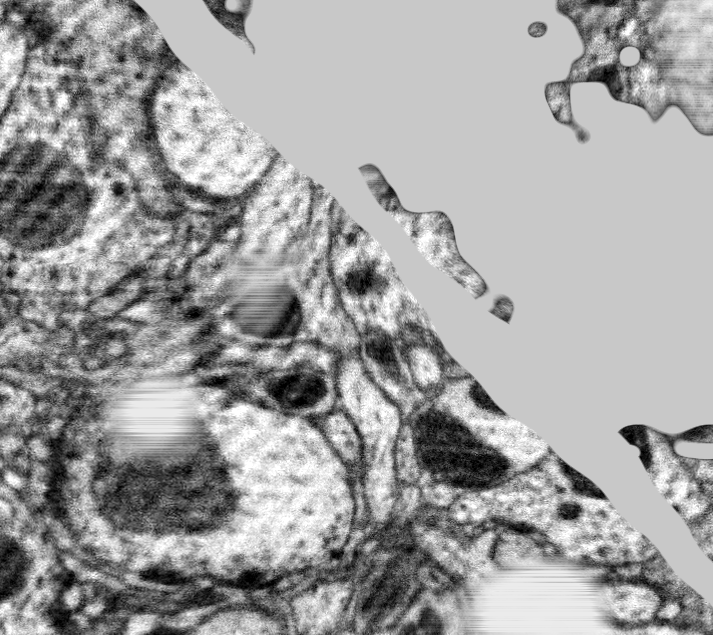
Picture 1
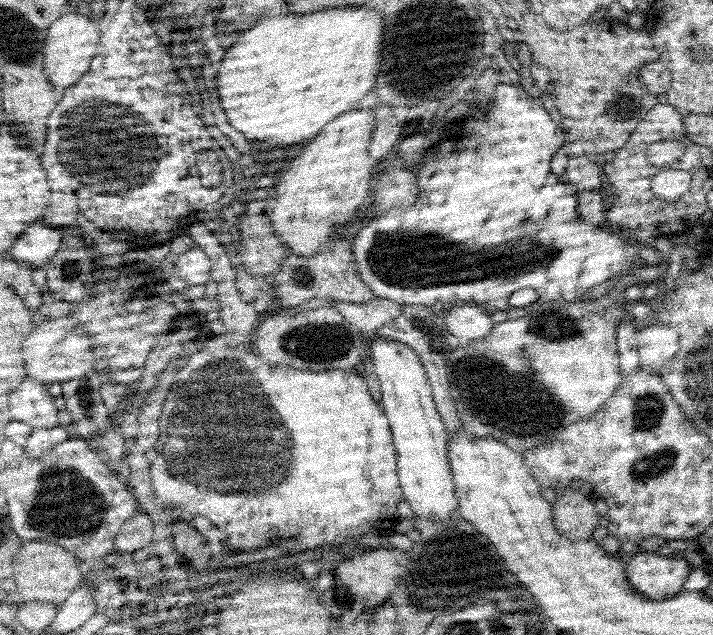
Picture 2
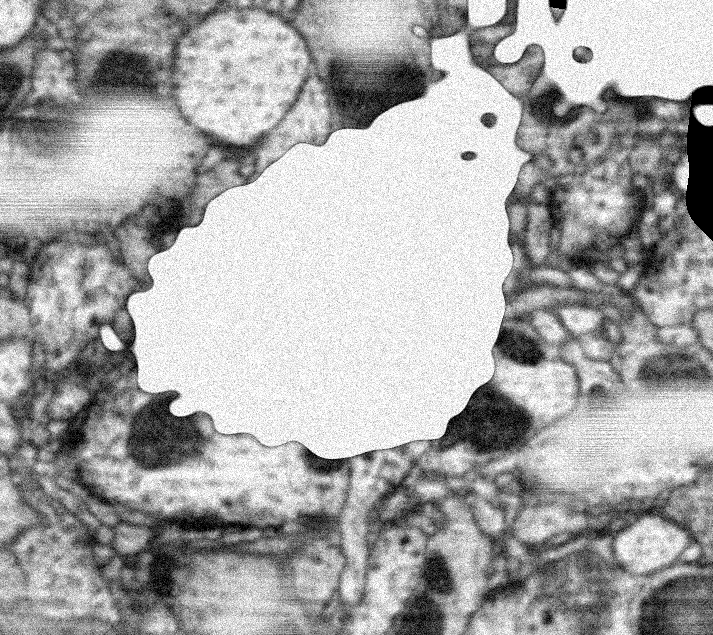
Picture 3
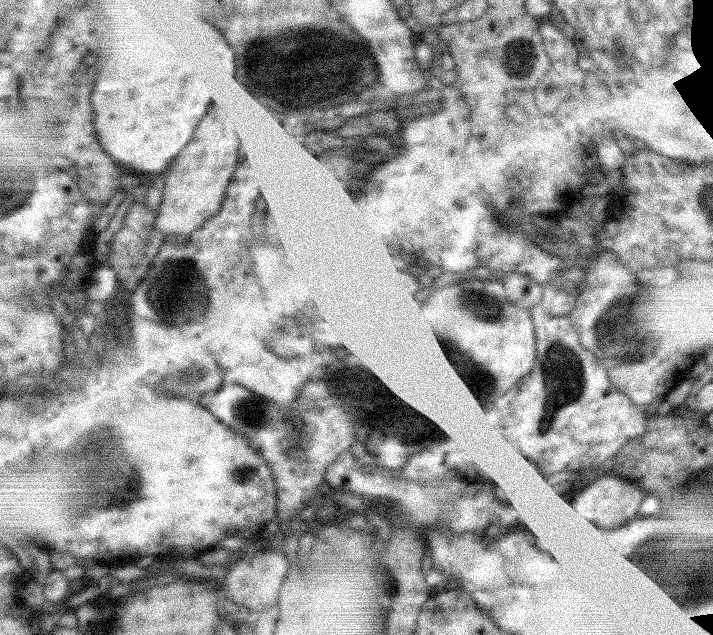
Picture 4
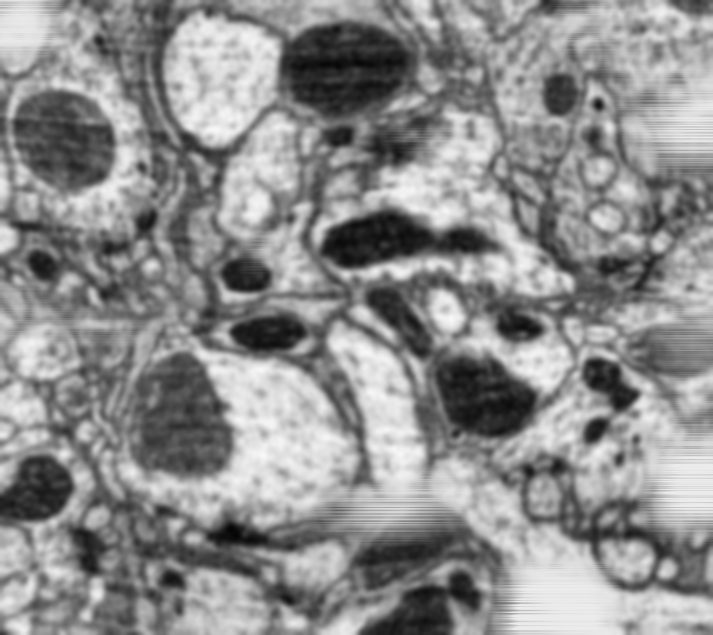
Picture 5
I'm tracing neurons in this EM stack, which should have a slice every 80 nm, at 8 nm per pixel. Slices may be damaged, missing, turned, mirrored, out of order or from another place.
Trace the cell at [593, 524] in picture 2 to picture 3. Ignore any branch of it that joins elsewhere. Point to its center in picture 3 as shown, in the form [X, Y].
[534, 525]

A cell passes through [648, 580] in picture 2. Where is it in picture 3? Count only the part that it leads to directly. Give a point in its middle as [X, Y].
[643, 547]

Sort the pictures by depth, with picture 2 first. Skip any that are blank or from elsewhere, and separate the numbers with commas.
2, 5, 1, 4, 3

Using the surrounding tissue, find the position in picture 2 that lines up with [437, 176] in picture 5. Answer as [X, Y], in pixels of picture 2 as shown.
[491, 194]

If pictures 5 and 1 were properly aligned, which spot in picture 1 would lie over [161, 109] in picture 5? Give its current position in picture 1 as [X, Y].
[156, 160]

